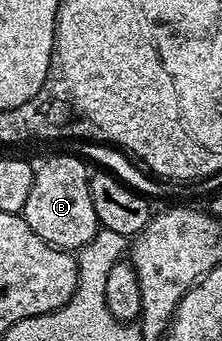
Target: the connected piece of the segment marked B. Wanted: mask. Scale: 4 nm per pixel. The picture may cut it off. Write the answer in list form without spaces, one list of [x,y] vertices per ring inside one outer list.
[[[51,156],[35,168],[33,186],[29,186],[29,198],[25,198],[21,213],[33,234],[54,248],[64,250],[84,248],[100,229],[97,210],[93,210],[93,198],[89,198],[91,172],[88,165],[75,156]]]

